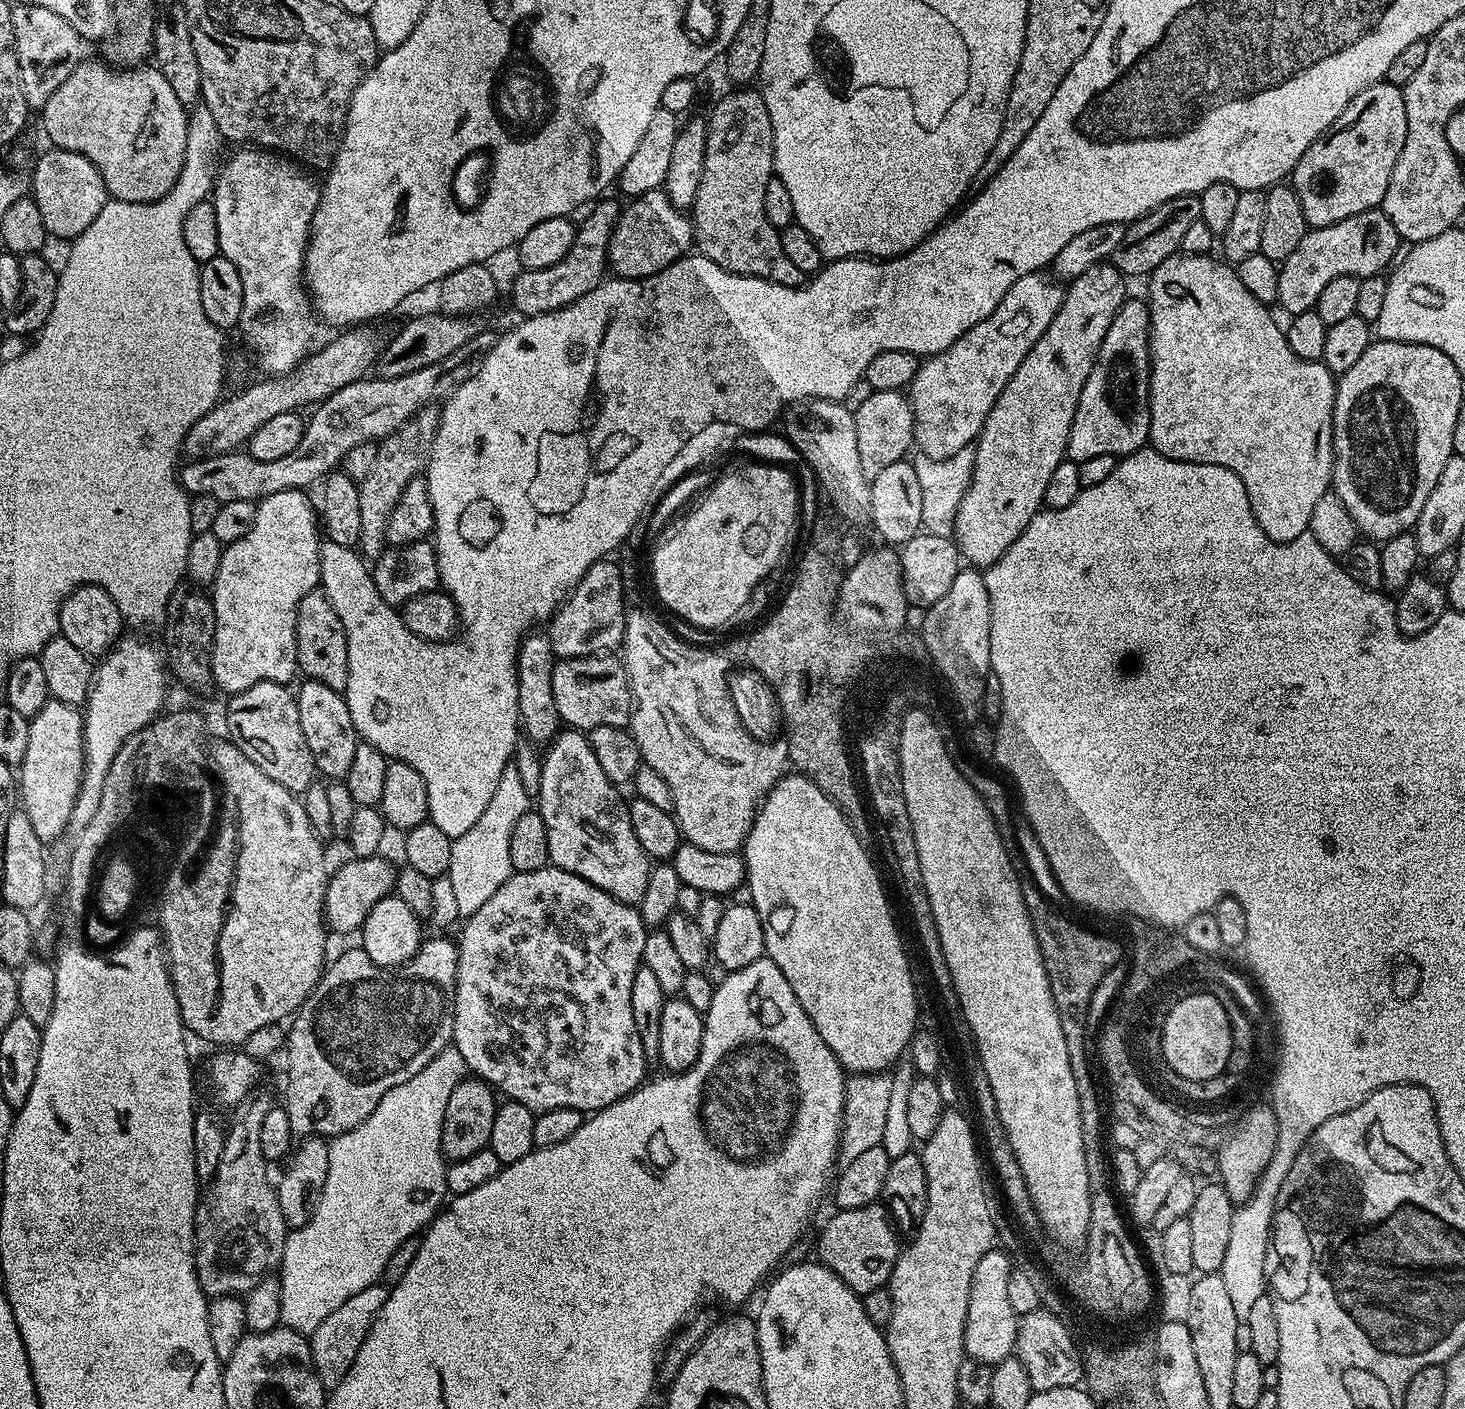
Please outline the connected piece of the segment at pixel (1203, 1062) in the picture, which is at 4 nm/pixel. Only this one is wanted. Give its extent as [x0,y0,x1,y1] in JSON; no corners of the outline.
[1162,990,1232,1081]

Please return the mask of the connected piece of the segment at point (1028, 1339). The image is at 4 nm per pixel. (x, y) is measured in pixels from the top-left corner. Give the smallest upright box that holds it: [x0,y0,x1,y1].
[1014,1306,1085,1392]

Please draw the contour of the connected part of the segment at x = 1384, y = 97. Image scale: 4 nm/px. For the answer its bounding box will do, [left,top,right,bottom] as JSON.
[1290,82,1406,229]

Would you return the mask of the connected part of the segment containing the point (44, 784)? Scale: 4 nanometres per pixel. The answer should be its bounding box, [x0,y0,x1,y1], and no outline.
[18,698,84,842]

